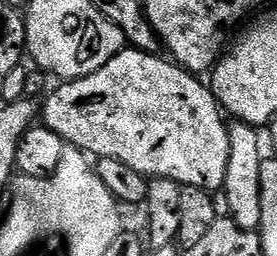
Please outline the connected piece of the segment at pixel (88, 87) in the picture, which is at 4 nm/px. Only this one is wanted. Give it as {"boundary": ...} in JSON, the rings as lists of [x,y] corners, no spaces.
{"boundary":[[[127,46],[116,54],[116,58],[104,62],[104,66],[100,66],[100,70],[88,74],[83,80],[59,83],[57,85],[59,88],[55,92],[53,89],[41,105],[41,123],[54,131],[60,139],[66,141],[69,147],[78,148],[91,157],[116,158],[116,162],[124,162],[124,166],[132,166],[132,170],[136,170],[144,177],[172,180],[183,188],[203,188],[211,194],[217,193],[224,186],[224,174],[228,174],[228,154],[230,153],[228,150],[228,124],[227,121],[222,121],[222,116],[224,117],[223,109],[220,107],[213,91],[203,81],[202,85],[198,81],[201,79],[195,73],[186,71],[182,65],[174,63],[173,59],[165,58],[166,60],[161,60],[160,57],[161,55],[153,52],[141,52],[138,48]]]}

